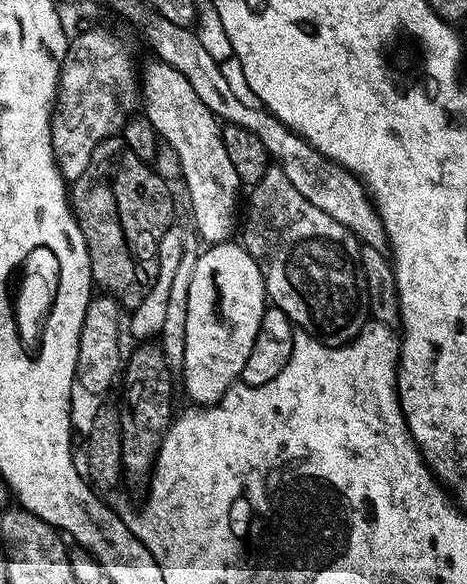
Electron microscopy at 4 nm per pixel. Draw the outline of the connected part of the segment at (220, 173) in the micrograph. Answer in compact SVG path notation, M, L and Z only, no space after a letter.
M152 60L142 74L143 113L157 137L178 156L180 174L186 184L195 231L207 245L227 242L233 237L236 202L242 183L227 155L223 127L199 99L186 76L165 62Z

